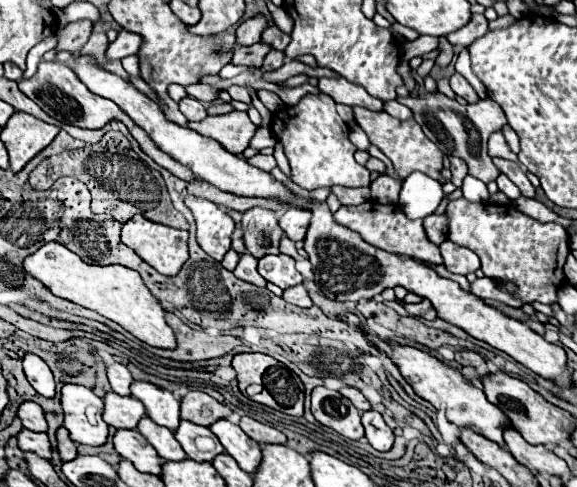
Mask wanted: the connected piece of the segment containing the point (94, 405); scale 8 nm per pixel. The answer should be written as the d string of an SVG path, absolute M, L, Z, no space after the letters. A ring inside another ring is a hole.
M63 384L61 406L65 414L65 428L71 440L79 444L99 446L107 440L107 424L103 422L103 400L87 386Z

